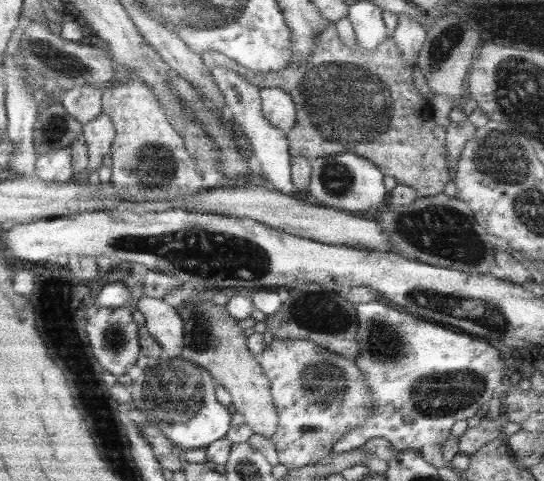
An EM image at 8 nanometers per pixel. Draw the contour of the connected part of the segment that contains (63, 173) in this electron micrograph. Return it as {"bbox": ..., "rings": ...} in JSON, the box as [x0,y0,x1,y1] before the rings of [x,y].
{"bbox":[34,147,72,183],"rings":[[[69,147],[55,148],[37,154],[34,176],[44,183],[64,183],[72,180],[71,152]]]}

